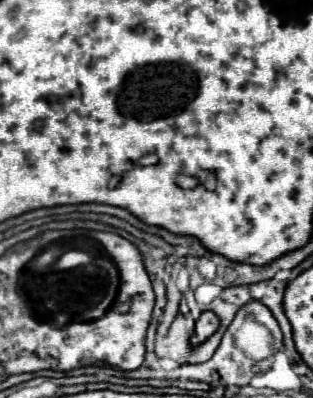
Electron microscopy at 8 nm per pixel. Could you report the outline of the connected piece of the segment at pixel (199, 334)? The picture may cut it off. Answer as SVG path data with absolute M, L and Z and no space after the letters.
M204 311L200 315L200 319L196 321L196 327L194 327L194 335L190 337L190 345L192 347L198 347L198 343L204 343L216 329L218 329L220 321L218 317L212 313L212 311Z

